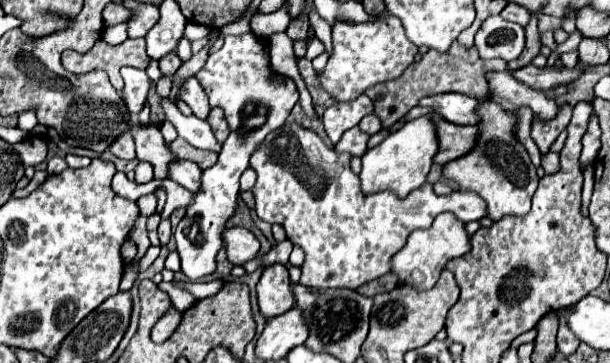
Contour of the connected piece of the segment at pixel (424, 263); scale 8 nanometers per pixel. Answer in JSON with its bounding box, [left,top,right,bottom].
[391,212,471,288]

